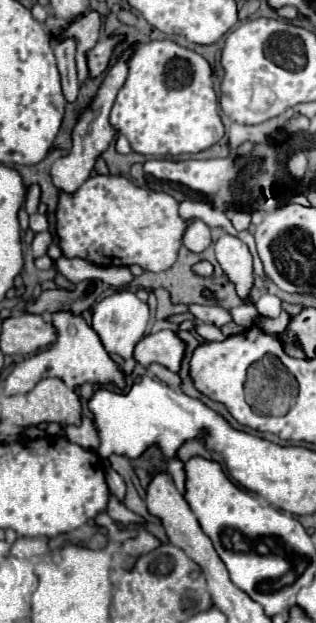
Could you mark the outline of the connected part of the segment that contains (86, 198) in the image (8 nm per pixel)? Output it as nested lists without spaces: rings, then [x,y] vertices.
[[[94,175],[78,187],[78,193],[58,193],[56,207],[56,239],[62,255],[68,259],[80,257],[94,265],[114,265],[128,267],[140,265],[146,271],[166,271],[174,265],[178,249],[182,247],[182,237],[186,233],[188,221],[178,213],[178,201],[164,193],[144,187],[136,187],[130,179],[122,175]]]

